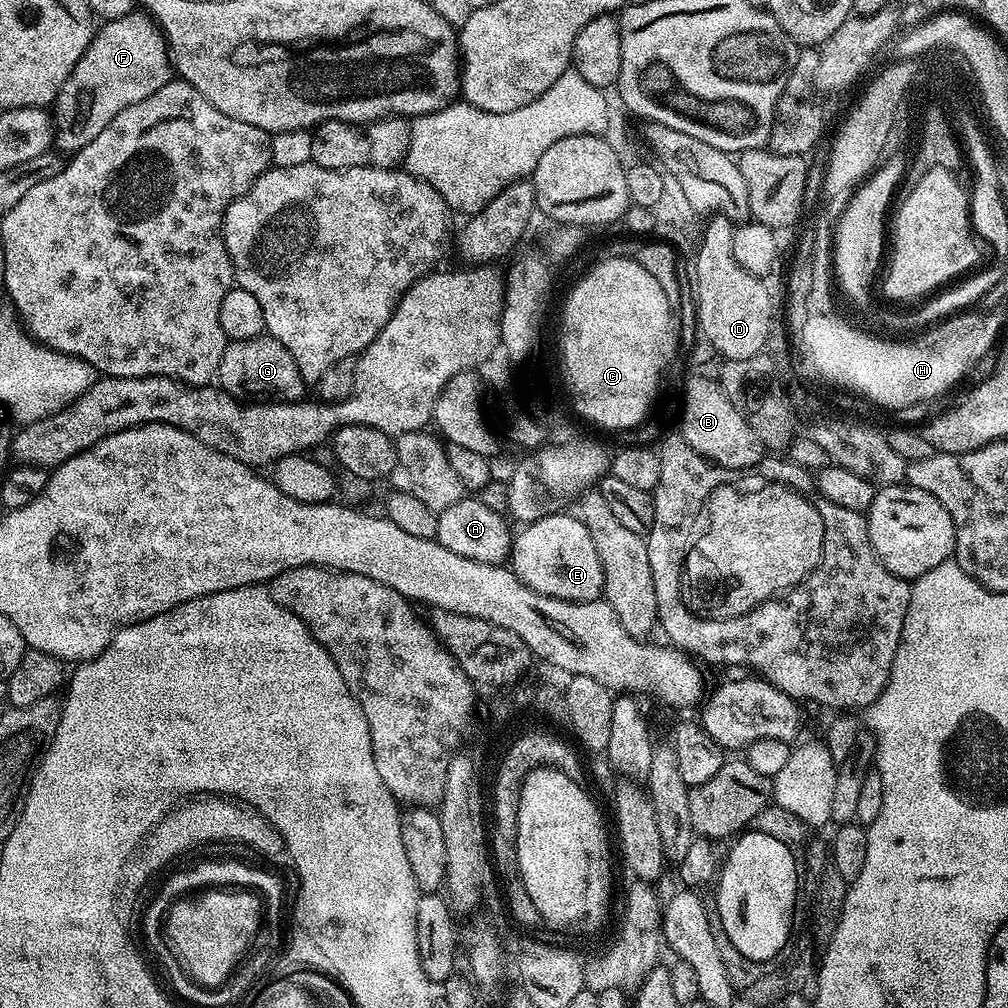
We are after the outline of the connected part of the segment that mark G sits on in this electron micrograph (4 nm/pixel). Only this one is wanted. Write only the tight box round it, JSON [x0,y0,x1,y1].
[218,334,306,404]

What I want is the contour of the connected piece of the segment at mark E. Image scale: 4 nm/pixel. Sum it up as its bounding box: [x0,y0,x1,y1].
[510,511,604,600]

